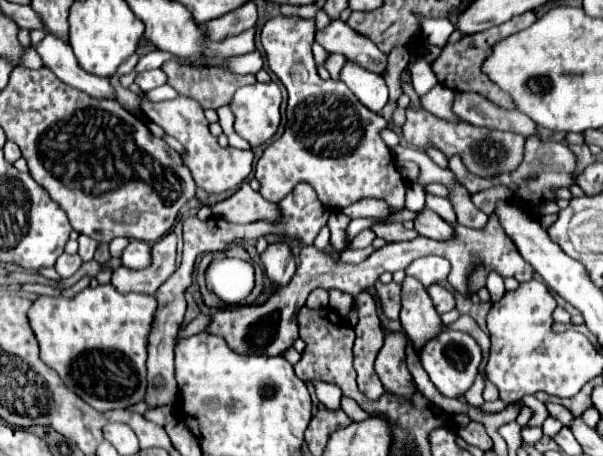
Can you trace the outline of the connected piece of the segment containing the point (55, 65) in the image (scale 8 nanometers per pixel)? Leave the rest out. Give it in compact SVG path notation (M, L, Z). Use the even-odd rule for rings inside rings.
M49 33L41 43L31 47L39 53L43 65L49 67L63 83L85 91L91 97L111 99L115 95L113 87L109 85L109 79L101 79L99 75L89 75L87 71L81 71L81 67L77 67L77 59L73 59L73 49L59 37Z

